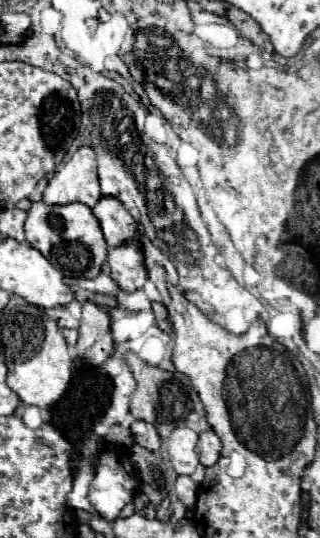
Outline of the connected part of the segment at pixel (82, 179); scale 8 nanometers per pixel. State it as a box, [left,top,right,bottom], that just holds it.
[43,146,101,208]

